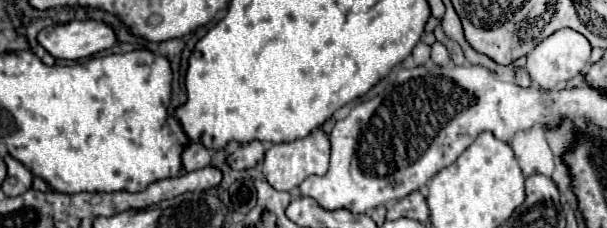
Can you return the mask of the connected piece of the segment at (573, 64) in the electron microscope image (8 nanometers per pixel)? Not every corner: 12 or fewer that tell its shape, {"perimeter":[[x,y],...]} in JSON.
{"perimeter":[[558,29],[528,53],[532,83],[554,89],[590,59],[590,43]]}

